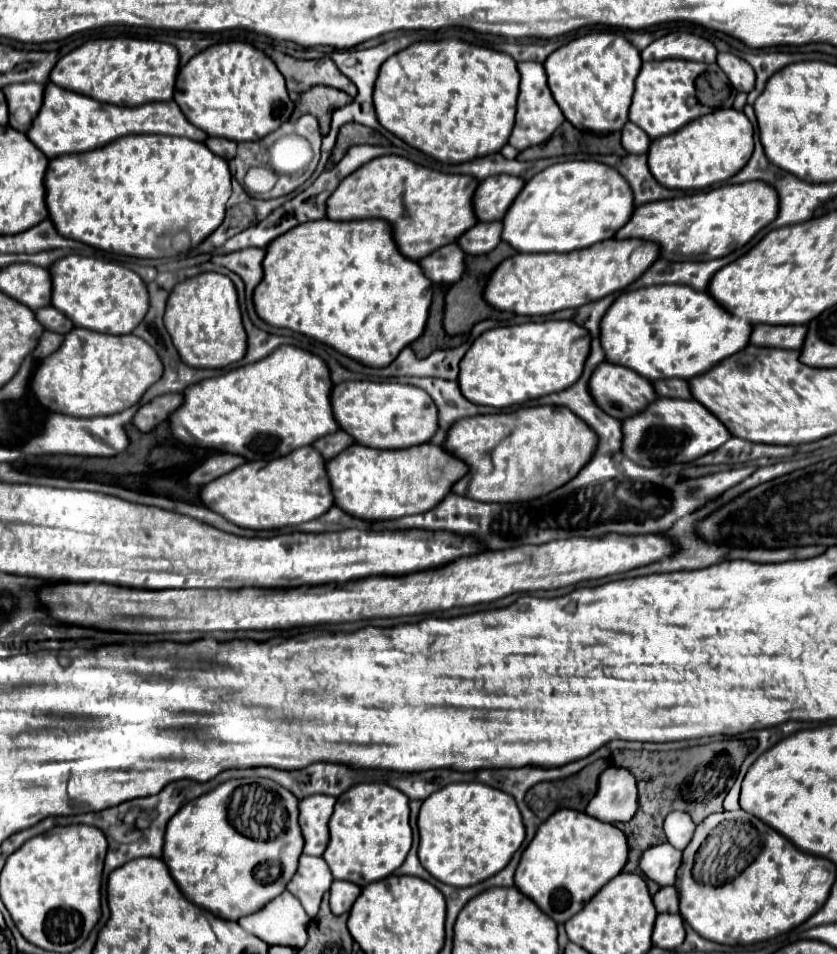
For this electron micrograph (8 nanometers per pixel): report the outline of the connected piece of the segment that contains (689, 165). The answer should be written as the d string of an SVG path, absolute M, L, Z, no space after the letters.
M721 108L693 120L681 130L651 142L649 170L659 184L677 190L703 190L737 174L753 154L753 126L735 108Z

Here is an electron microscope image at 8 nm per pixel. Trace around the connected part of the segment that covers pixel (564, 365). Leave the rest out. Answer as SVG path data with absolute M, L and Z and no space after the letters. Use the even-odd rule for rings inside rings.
M573 320L525 322L483 332L459 366L459 386L467 400L493 408L519 406L573 386L589 356L589 332Z

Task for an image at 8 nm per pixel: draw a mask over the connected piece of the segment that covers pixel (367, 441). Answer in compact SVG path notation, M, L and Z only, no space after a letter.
M341 382L333 386L331 392L331 406L333 414L347 434L355 438L355 442L369 446L369 448L411 448L417 444L425 444L433 438L437 432L437 406L433 406L433 400L425 390L409 384L399 382Z

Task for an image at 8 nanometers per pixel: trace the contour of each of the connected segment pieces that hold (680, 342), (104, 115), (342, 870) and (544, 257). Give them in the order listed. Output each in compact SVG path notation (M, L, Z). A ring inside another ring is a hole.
M661 284L661 286L623 292L611 304L601 322L601 346L605 350L607 362L627 366L649 380L661 380L661 378L689 380L743 350L749 344L751 330L753 326L747 320L729 314L707 292L697 292L691 286L681 286L681 284Z
M47 84L45 88L45 100L43 106L33 120L31 128L27 130L27 136L39 150L45 152L47 158L57 158L63 154L73 152L87 152L93 148L101 148L115 138L127 136L127 134L167 134L167 136L185 136L197 142L205 142L207 134L193 126L175 100L169 102L147 102L141 106L113 106L97 102L89 96Z
M385 782L357 784L349 788L345 794L341 794L341 798L337 798L335 812L329 820L329 832L331 832L331 840L323 858L329 864L335 880L349 880L361 888L371 882L383 880L391 876L405 862L407 852L411 850L413 832L409 826L409 798Z
M605 240L601 244L593 244L589 248L567 252L567 254L515 254L507 260L503 260L495 272L491 274L487 288L485 288L485 300L497 308L497 310L511 310L515 314L523 316L547 316L557 310L565 308L579 308L583 304L595 302L603 296L609 296L613 292L619 292L627 288L631 282L635 282L653 262L659 258L659 246L649 240Z

